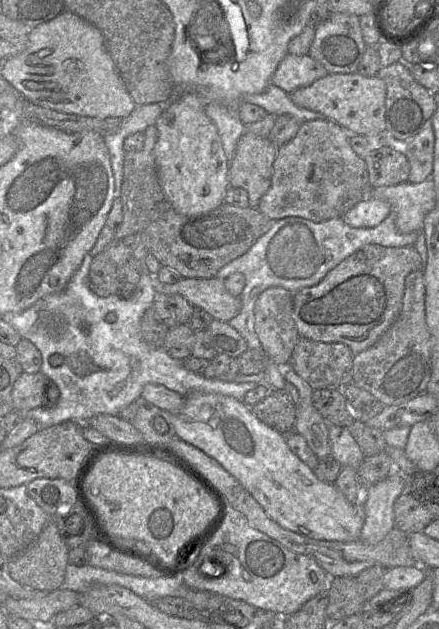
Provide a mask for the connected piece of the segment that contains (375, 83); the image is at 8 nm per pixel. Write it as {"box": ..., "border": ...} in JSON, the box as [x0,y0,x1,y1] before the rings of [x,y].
{"box":[290,74,387,139],"border":[[[327,74],[310,85],[295,90],[290,97],[296,105],[322,113],[326,120],[334,121],[350,134],[377,139],[381,134],[387,133],[386,84],[377,75]]]}

